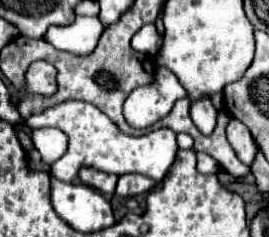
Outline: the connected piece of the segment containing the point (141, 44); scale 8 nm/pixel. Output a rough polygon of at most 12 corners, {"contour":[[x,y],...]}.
{"contour":[[154,24],[142,26],[132,38],[138,52],[158,54],[160,34]]}

